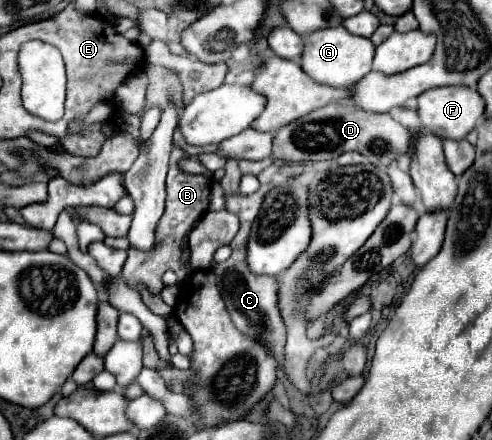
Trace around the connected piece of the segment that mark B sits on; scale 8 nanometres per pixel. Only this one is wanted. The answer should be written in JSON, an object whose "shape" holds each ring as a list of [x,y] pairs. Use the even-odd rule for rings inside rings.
{"shape":[[[173,147],[171,151],[171,165],[169,165],[169,175],[167,175],[167,203],[165,203],[165,213],[159,219],[159,225],[155,229],[155,247],[149,251],[141,251],[141,249],[129,249],[129,257],[123,265],[121,271],[121,279],[135,287],[135,285],[147,285],[147,289],[151,289],[151,293],[159,293],[163,289],[161,283],[161,275],[167,269],[179,269],[181,273],[181,283],[187,281],[187,277],[191,277],[191,269],[181,261],[183,255],[183,245],[185,245],[185,237],[189,235],[189,231],[193,229],[193,225],[203,217],[203,213],[209,207],[209,195],[211,195],[211,181],[205,175],[189,175],[185,171],[181,171],[177,167],[177,161],[187,157],[179,147]]]}

